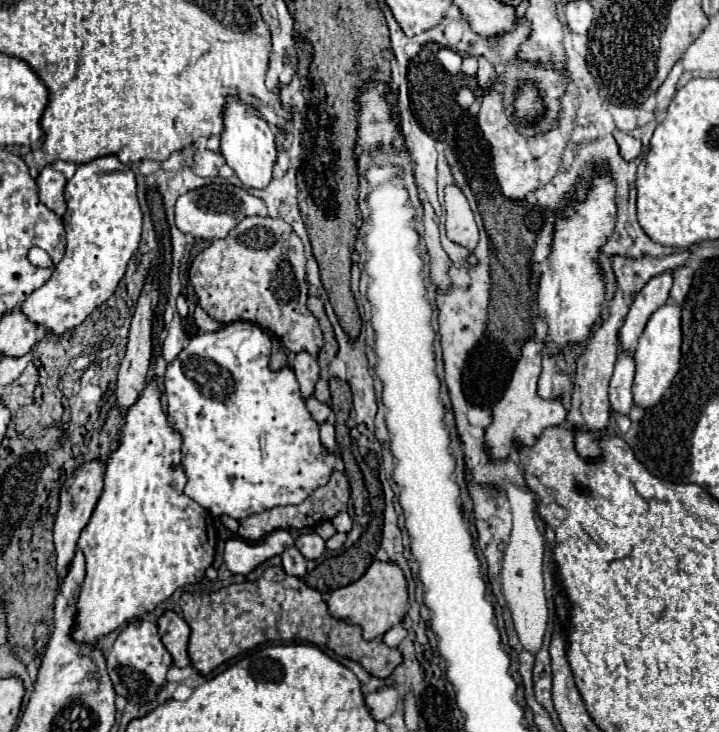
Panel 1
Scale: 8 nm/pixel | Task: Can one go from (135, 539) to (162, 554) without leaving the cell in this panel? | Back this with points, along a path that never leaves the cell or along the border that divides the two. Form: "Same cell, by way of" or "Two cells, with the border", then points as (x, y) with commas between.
Same cell, by way of (147, 545)

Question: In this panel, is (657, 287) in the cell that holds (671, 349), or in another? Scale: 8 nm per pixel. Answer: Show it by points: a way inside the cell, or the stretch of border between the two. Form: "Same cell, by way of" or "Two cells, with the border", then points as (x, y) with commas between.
Two cells, with the border (632, 352), (635, 352), (639, 337), (643, 334), (645, 325), (649, 322), (651, 315), (659, 307), (669, 302)

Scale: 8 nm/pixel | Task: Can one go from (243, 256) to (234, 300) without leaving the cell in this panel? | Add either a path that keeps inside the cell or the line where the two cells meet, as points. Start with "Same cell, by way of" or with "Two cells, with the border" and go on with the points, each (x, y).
Same cell, by way of (237, 279)

